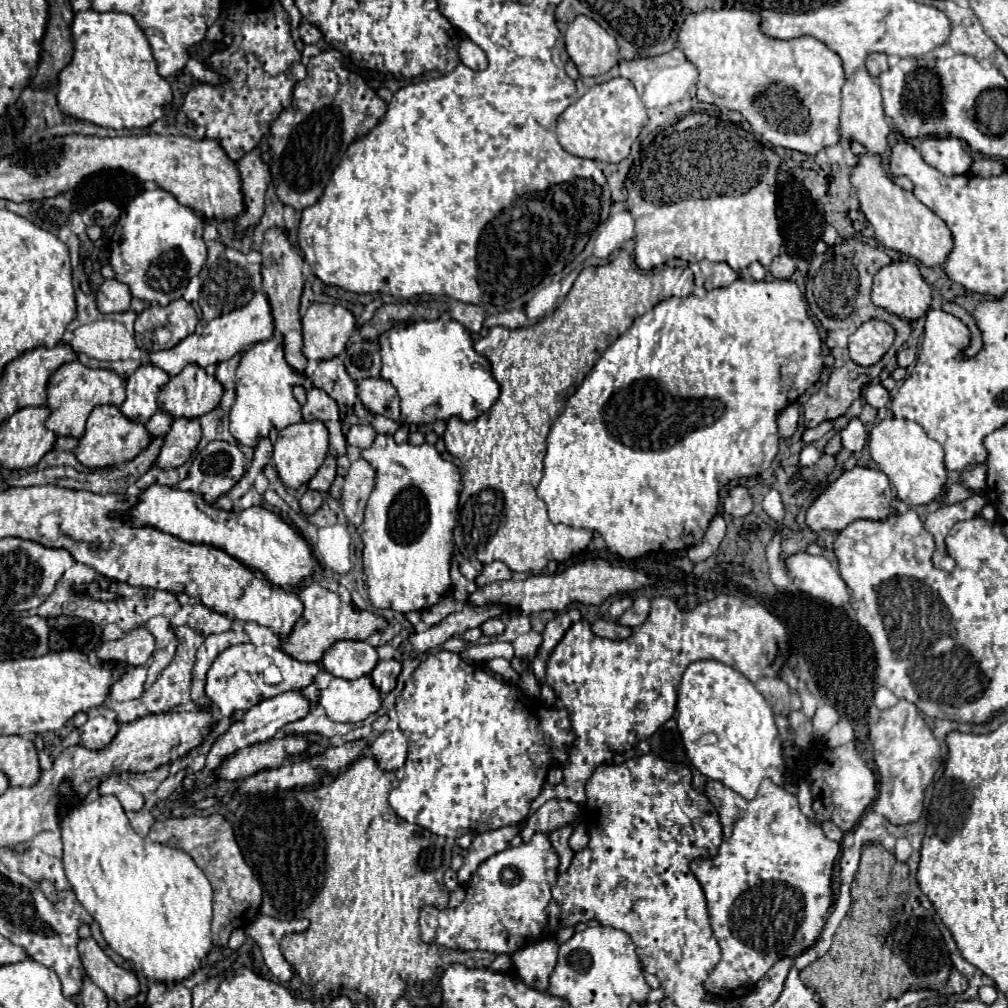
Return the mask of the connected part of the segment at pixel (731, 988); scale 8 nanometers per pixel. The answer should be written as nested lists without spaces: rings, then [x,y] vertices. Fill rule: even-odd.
[[[770,779],[762,781],[752,801],[740,797],[720,781],[708,781],[704,795],[716,807],[724,829],[718,855],[712,859],[694,859],[690,863],[692,873],[704,889],[712,929],[722,951],[722,959],[704,981],[704,989],[722,1001],[736,1001],[742,999],[778,959],[796,957],[818,943],[824,929],[824,917],[832,903],[832,869],[840,843],[830,841],[822,827],[800,811],[796,795]]]

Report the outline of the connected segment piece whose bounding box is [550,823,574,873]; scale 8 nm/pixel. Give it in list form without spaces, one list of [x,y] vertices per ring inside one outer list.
[[[568,823],[568,825],[564,825],[564,827],[560,827],[560,829],[556,829],[556,831],[550,833],[550,843],[552,843],[552,847],[556,849],[556,853],[560,855],[558,873],[566,871],[566,869],[570,867],[572,857],[574,857],[574,851],[572,851],[570,845],[568,845],[568,837],[572,835],[572,829],[574,829],[574,823]]]

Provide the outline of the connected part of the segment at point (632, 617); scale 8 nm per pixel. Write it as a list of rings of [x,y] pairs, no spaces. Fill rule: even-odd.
[[[638,595],[634,599],[634,605],[620,617],[618,623],[626,625],[626,627],[638,627],[638,625],[642,625],[646,621],[648,613],[650,613],[650,601],[644,595]]]

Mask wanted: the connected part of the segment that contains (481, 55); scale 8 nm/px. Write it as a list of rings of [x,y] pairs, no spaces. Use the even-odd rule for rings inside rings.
[[[464,39],[464,41],[460,43],[458,55],[460,55],[460,61],[462,61],[466,67],[470,67],[470,69],[482,71],[482,69],[488,67],[486,53],[484,53],[476,43],[472,43],[470,39]]]

